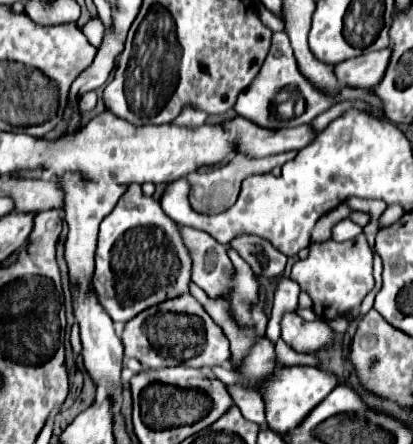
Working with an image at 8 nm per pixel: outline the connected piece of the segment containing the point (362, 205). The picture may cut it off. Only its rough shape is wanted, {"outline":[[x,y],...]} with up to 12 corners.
{"outline":[[349,198],[351,210],[369,214],[375,222],[385,210],[385,202]]}

